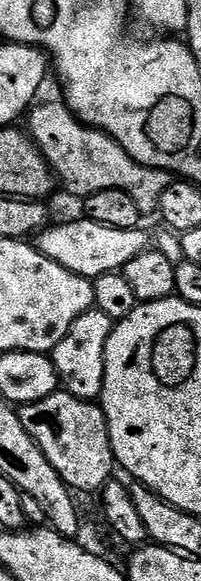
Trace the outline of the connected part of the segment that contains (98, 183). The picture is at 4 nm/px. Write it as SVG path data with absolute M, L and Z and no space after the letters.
M37 104L31 108L29 136L44 155L57 180L78 199L85 199L104 189L122 189L134 199L142 217L154 215L160 206L162 193L174 181L171 172L156 167L144 167L103 131L85 126L67 104Z

